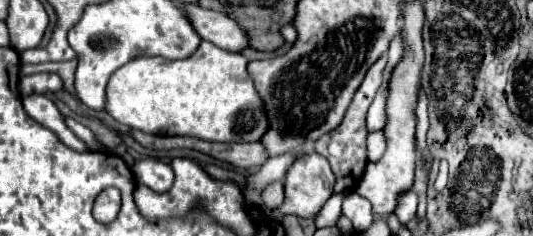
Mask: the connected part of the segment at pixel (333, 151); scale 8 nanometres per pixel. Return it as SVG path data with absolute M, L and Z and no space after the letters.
M383 53L375 65L367 71L361 87L357 89L347 113L345 113L345 119L341 121L341 125L337 129L333 129L333 133L327 133L325 137L317 139L315 141L315 151L319 155L323 155L329 163L331 163L331 169L335 173L335 189L333 193L343 193L343 191L355 191L359 181L361 181L361 175L365 171L365 165L367 165L367 157L365 157L365 141L367 141L367 109L381 85L381 75L383 75L383 69L385 69L385 63L387 63L387 53Z

